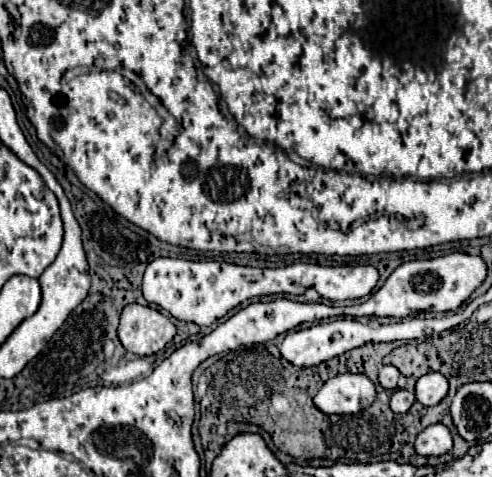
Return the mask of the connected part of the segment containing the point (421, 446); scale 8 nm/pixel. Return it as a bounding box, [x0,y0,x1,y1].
[414,424,452,456]

